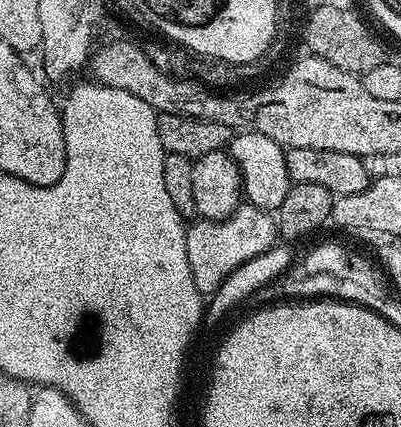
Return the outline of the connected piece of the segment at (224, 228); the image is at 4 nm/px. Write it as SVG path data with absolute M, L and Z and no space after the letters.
M242 203L226 220L198 219L192 224L187 228L186 253L195 289L204 297L216 293L221 283L242 263L264 254L278 239L275 216L247 203Z

